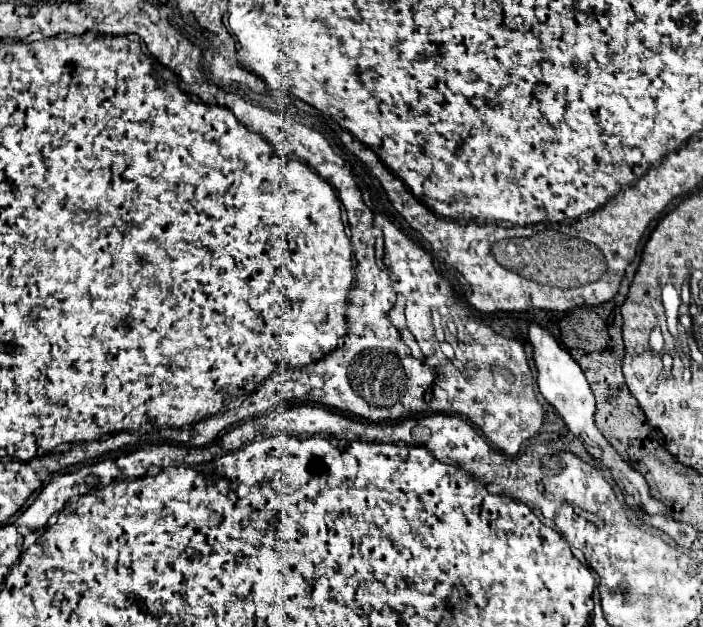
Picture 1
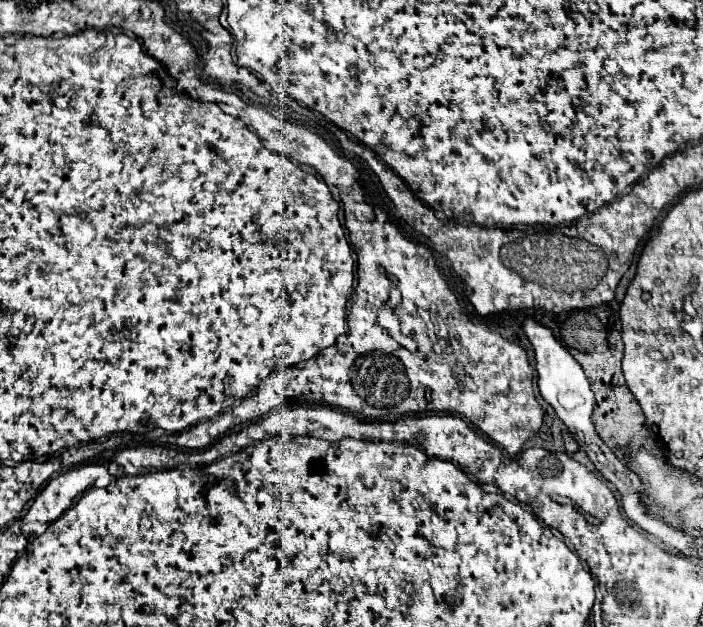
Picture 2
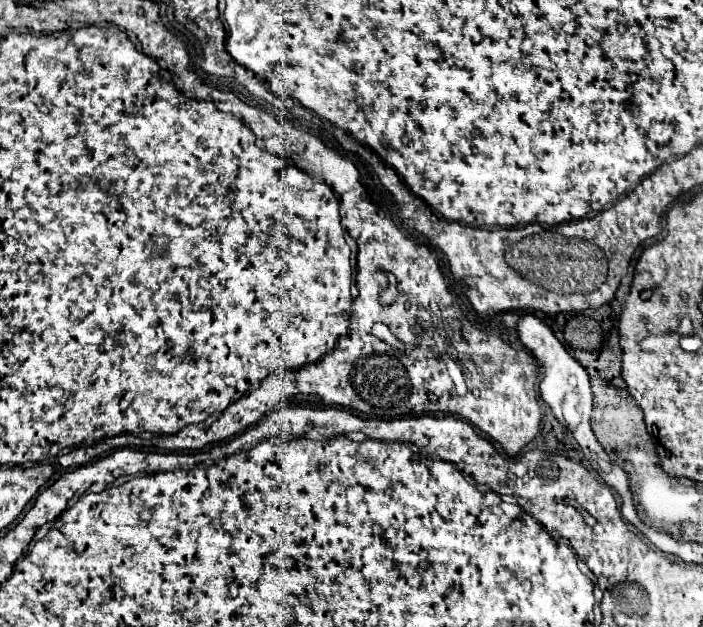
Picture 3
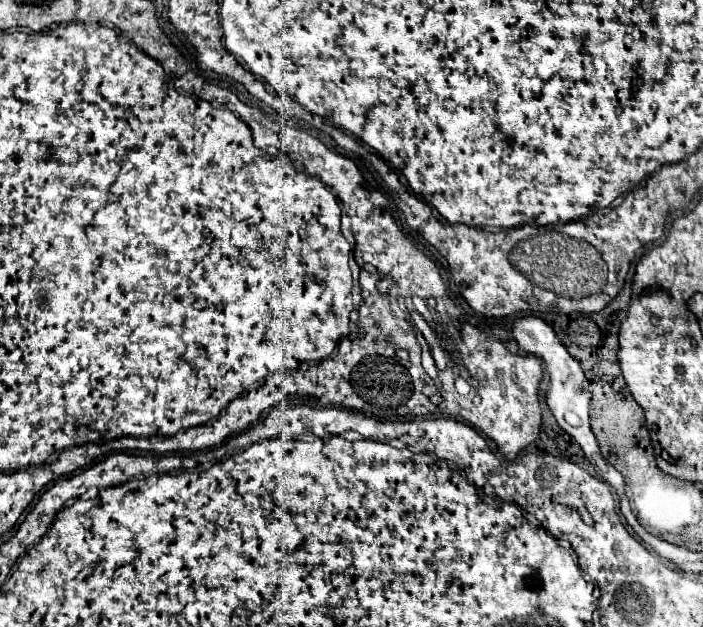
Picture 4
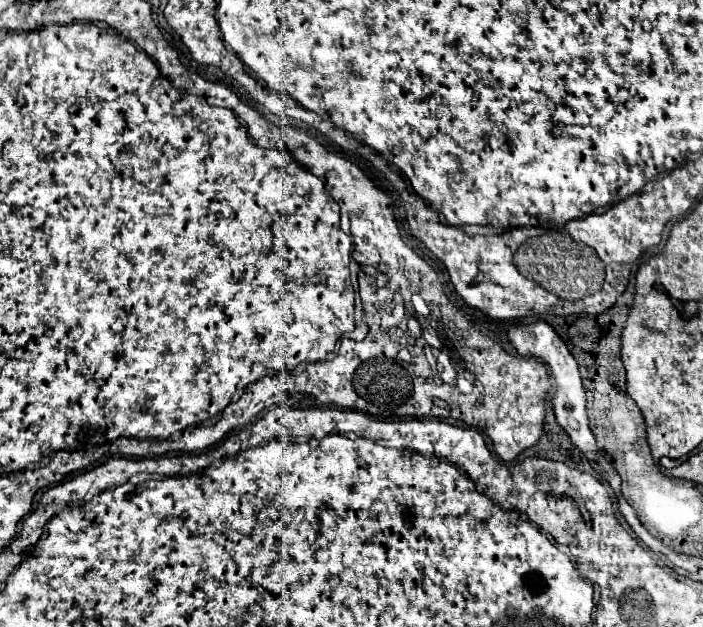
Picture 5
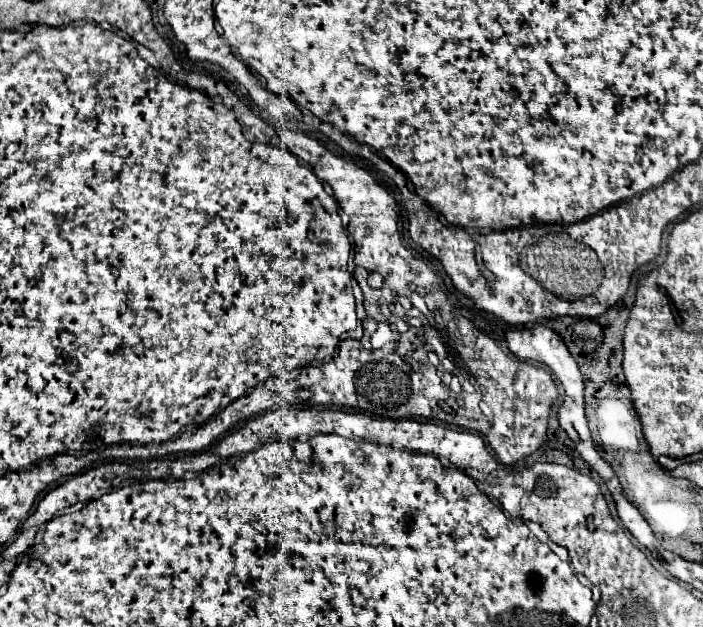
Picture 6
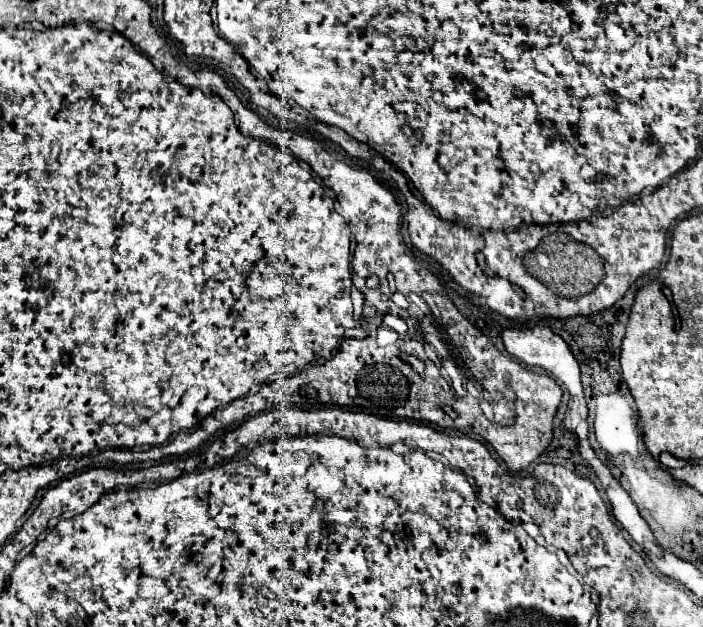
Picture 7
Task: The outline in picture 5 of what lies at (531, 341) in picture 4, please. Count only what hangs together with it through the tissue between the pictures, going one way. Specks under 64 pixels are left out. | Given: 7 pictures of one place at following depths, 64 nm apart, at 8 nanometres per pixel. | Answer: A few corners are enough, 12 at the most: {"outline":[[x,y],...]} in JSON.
{"outline":[[542,320],[512,326],[520,356],[540,358],[556,380],[554,414],[574,444],[594,444],[580,370]]}

